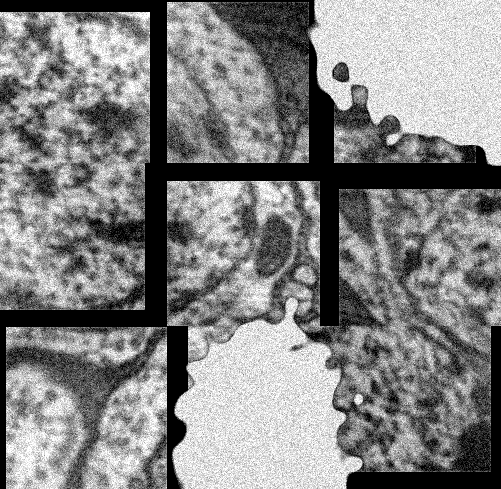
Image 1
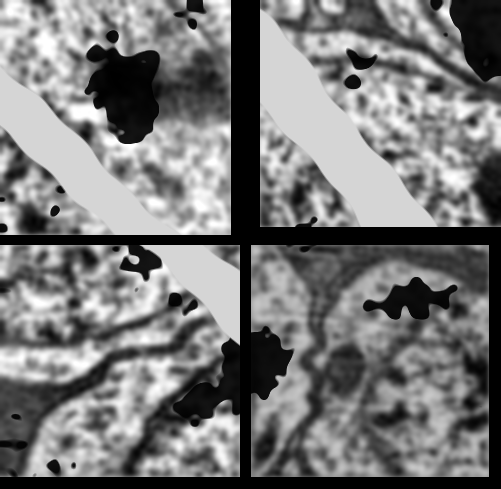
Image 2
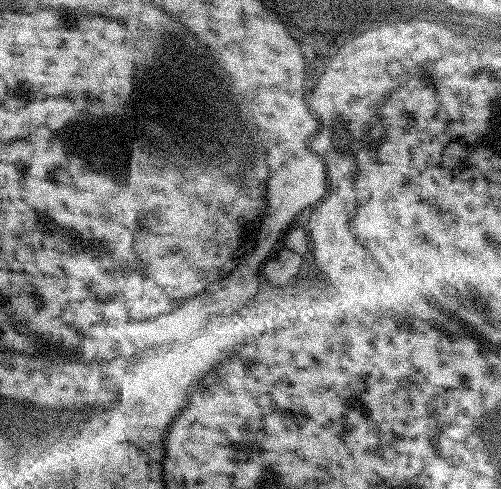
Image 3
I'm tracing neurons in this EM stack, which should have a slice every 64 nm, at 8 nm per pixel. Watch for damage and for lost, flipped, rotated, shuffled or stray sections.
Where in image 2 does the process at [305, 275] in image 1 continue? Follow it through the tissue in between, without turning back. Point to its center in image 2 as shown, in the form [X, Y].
[292, 468]

